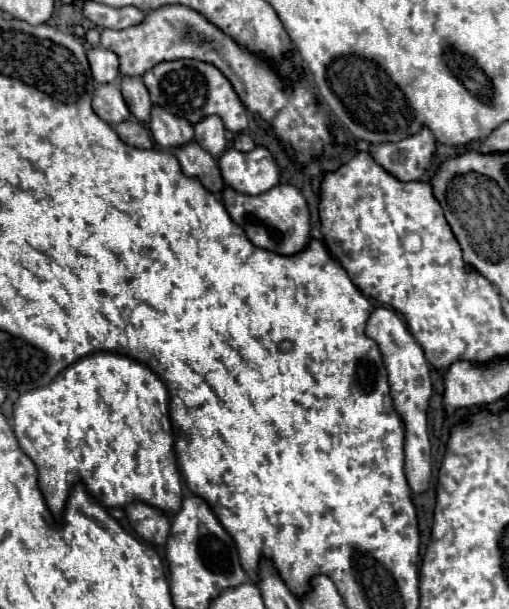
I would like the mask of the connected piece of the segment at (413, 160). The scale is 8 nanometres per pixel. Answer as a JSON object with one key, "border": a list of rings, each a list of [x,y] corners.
{"border":[[[422,128],[418,134],[400,142],[382,142],[378,146],[370,144],[374,162],[402,182],[420,180],[426,170],[432,168],[434,152],[436,140],[428,128]]]}

